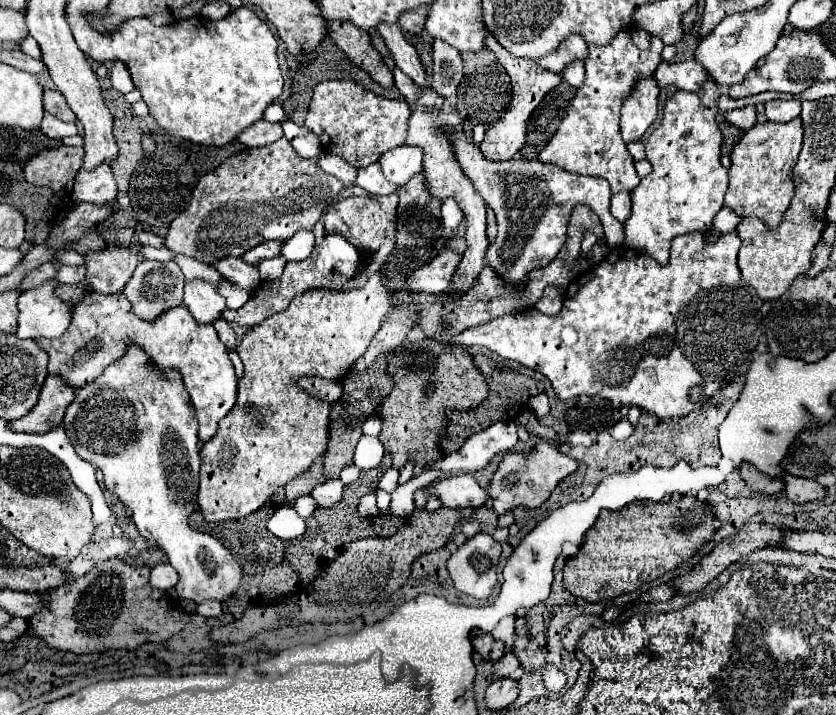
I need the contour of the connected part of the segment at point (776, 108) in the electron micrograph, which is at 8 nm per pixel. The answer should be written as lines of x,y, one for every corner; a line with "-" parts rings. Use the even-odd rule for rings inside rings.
769,101
765,105
765,119
773,123
789,123
791,119
801,115
801,101

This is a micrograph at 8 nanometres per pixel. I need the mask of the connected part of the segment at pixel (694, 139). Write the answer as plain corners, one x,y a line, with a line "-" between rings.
711,79
697,93
675,91
673,97
669,97
665,103
661,125
647,139
645,153
653,171
647,177
643,177
641,183
631,193
633,213
625,221
625,245
637,253
653,257
659,265
669,263
669,249
675,237
709,229
713,223
713,217
723,207
723,197
727,193
729,179
727,179
727,169
719,161
723,135
715,121
717,97
719,97
719,85

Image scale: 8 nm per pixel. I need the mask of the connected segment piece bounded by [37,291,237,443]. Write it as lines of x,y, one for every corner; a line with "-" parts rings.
91,291
75,307
73,323
63,339
37,339
39,347
49,353
49,373
61,375
75,389
95,381
107,365
123,355
129,341
135,341
159,367
179,369
197,411
199,441
207,443
215,435
219,419
235,405
237,375
227,357
227,347
219,341
213,325
197,323
185,305
163,311
155,321
143,321
133,315
131,303
123,293
99,295

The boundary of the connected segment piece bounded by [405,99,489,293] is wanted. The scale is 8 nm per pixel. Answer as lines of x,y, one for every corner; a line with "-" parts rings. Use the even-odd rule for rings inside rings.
445,99
443,107
415,105
413,113
409,117
409,133
405,139
407,145
417,145
423,149
423,169
421,171
425,175
425,187
427,187
429,195
437,197
439,201
453,197
467,217
467,251
463,253
463,259
455,271
455,277
451,279
447,293
467,293
475,285
475,281
483,269
485,251
489,247
489,241
485,235
485,201
481,199
481,195
475,191
473,183
465,177
463,169
459,167
459,163
455,159
451,137
449,137
449,131
459,131
459,127
461,127
461,117
459,117
453,101

